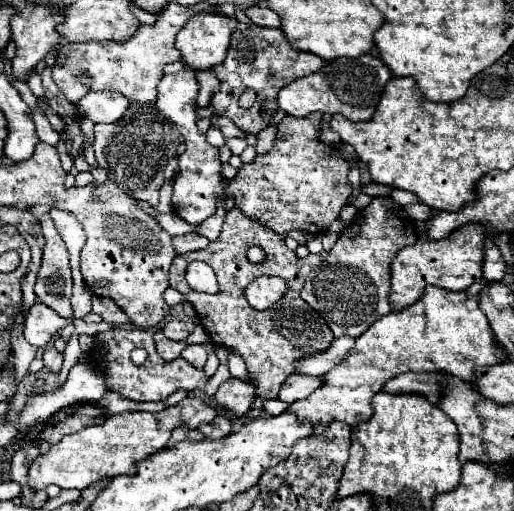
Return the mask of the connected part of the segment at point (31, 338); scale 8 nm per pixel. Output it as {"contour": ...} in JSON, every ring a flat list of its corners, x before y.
{"contour":[[36,303,28,311,24,337,34,347,46,347,54,339,58,329,66,327,68,323,74,323,74,320,74,316,64,319,58,313,54,313,50,307,46,307,44,303]]}

